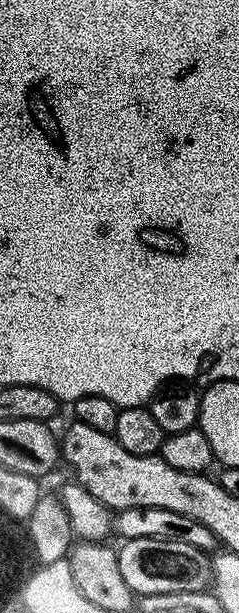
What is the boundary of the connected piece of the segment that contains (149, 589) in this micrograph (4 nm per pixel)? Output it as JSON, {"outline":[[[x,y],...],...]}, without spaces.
{"outline":[[[140,538],[127,539],[123,545],[125,546],[119,547],[118,550],[122,577],[137,595],[178,592],[198,593],[207,591],[213,581],[209,555],[197,547],[191,547],[188,543],[180,543],[178,540],[170,539]]]}

